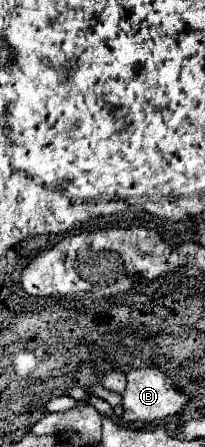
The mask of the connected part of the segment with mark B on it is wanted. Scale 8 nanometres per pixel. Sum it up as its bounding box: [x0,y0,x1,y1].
[122,363,188,423]

